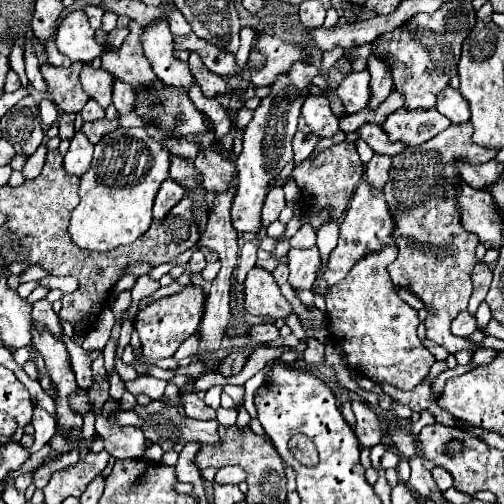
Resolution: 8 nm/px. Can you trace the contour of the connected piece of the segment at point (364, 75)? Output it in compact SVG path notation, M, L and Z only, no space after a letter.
M351 72L345 76L337 88L337 96L343 102L347 114L363 110L369 100L369 72Z

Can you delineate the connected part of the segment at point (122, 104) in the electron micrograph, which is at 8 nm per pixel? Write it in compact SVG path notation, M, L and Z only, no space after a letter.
M117 78L113 80L113 106L117 108L119 114L127 114L135 108L135 96L131 84L125 84Z

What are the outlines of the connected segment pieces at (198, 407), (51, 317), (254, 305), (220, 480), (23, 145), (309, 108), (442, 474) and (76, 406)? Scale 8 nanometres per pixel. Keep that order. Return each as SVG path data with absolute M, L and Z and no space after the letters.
M189 378L189 382L181 388L181 398L183 398L183 404L185 404L185 414L191 416L191 418L199 418L199 420L215 420L215 412L217 410L207 406L197 396L193 386L195 386L195 378Z
M39 300L33 304L33 322L37 328L45 328L49 332L49 328L53 328L53 336L63 336L63 330L61 330L61 322L59 322L59 316L53 312L51 304L47 300Z
M253 266L245 278L245 306L249 314L273 316L273 320L293 312L289 302L281 296L273 274L257 266Z
M223 466L215 474L215 484L239 484L245 480L245 472L239 466Z
M27 94L19 104L15 104L3 118L1 118L3 138L15 148L17 154L33 154L41 140L41 116L39 106L31 94Z
M307 96L303 110L301 110L301 118L305 118L307 126L313 130L313 134L317 136L335 136L341 128L339 128L339 120L333 116L331 108L329 108L329 100L325 96Z
M435 466L431 474L433 474L433 478L435 478L435 482L437 482L437 486L439 486L441 490L447 490L447 488L451 488L451 486L453 486L453 476L451 476L445 468Z
M77 390L77 392L71 396L71 404L73 404L73 410L75 410L75 412L81 412L81 414L85 414L85 412L91 408L85 390Z

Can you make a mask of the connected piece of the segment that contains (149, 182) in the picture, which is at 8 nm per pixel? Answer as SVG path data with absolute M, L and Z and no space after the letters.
M117 128L95 146L93 164L81 176L81 202L71 214L69 236L79 248L107 252L135 242L151 224L151 208L161 182L169 176L169 152L145 128Z

